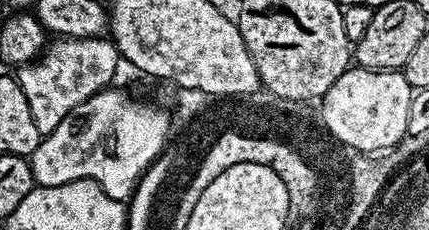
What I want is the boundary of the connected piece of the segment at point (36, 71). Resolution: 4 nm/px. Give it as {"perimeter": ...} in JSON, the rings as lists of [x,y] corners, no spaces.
{"perimeter":[[[110,37],[59,38],[48,45],[46,51],[27,66],[18,67],[17,77],[25,100],[29,100],[29,112],[33,112],[33,124],[37,124],[40,136],[46,136],[85,100],[112,85],[115,73],[121,65],[118,49]]]}

